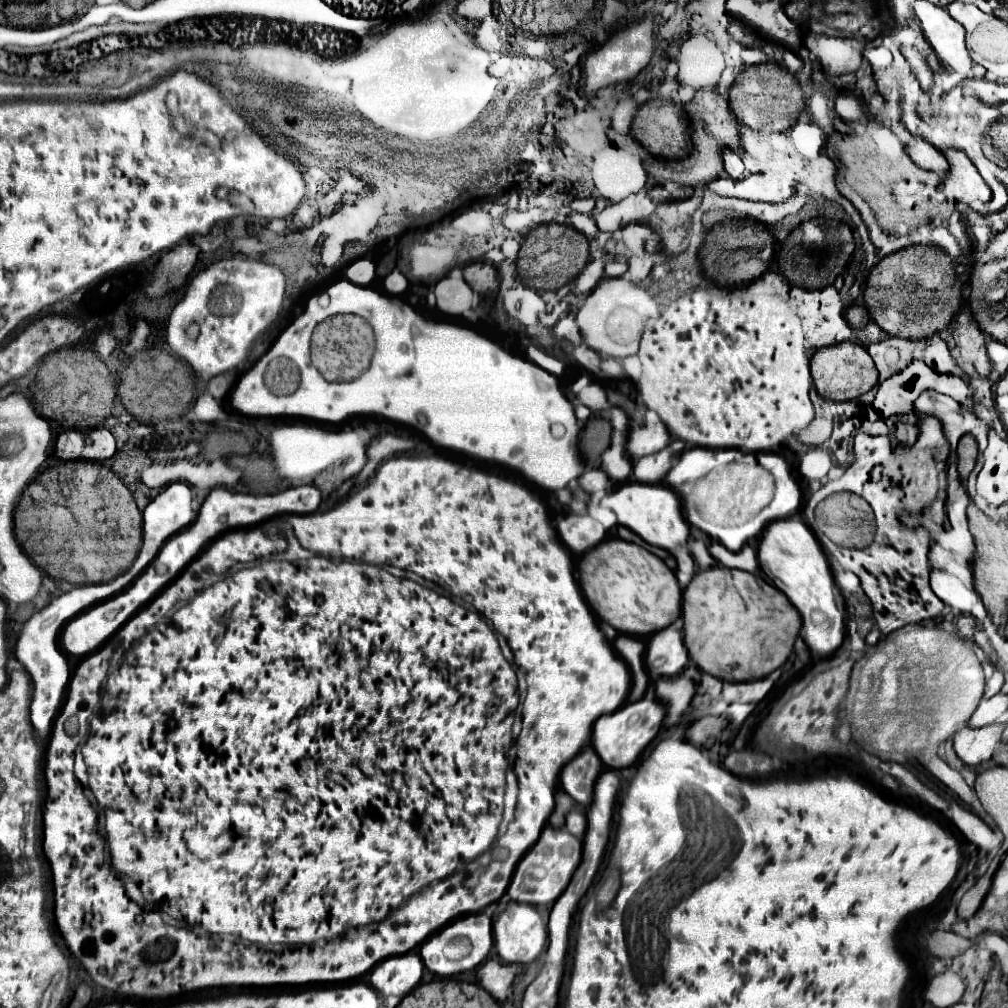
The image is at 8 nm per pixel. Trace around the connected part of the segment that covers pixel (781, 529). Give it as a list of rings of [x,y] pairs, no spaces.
[[[791,516],[787,520],[775,520],[775,524],[769,524],[769,528],[761,536],[763,540],[757,546],[757,558],[763,572],[771,578],[771,582],[799,610],[803,620],[799,636],[803,636],[805,644],[815,656],[827,658],[835,654],[835,650],[843,642],[845,620],[835,606],[835,596],[833,596],[835,582],[833,582],[829,562],[815,534],[803,522],[805,520],[801,520],[801,516]]]

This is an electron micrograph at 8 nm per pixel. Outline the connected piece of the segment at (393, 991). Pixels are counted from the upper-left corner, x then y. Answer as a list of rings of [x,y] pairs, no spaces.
[[[409,952],[379,962],[373,968],[369,982],[383,996],[403,998],[419,984],[421,974],[423,974],[423,960],[417,954]]]

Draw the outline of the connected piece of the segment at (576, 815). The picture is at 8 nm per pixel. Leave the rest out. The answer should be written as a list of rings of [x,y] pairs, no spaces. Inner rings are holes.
[[[571,810],[567,814],[567,822],[565,822],[565,828],[577,836],[577,838],[583,838],[585,834],[585,828],[587,828],[587,820],[585,820],[585,814],[579,812],[579,810]]]

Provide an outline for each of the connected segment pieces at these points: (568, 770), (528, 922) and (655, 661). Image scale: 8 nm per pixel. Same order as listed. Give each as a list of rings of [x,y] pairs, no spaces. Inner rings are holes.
[[[587,746],[575,760],[571,760],[561,772],[561,786],[563,790],[577,802],[577,804],[591,804],[593,798],[593,784],[601,772],[603,764],[593,750]]]
[[[511,902],[493,924],[495,948],[509,964],[529,964],[545,948],[547,924],[535,906]]]
[[[675,626],[663,628],[651,638],[645,656],[645,664],[651,674],[673,676],[683,670],[687,662],[689,652],[683,644],[683,634]]]

